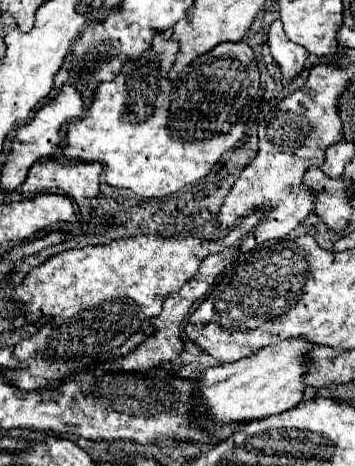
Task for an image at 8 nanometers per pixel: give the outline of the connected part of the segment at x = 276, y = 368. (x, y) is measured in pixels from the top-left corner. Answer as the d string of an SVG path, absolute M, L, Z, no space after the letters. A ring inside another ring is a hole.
M285 339L277 345L259 349L251 357L207 369L199 377L199 387L203 399L211 407L209 413L221 425L261 419L293 409L301 399L305 399L305 375L309 373L307 353L313 347L315 343L309 343L309 339Z

